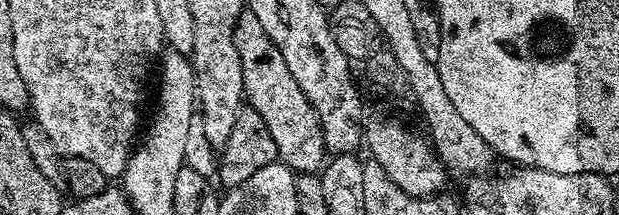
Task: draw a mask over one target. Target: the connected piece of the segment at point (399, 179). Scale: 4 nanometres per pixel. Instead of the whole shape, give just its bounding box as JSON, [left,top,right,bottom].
[364,119,448,197]

